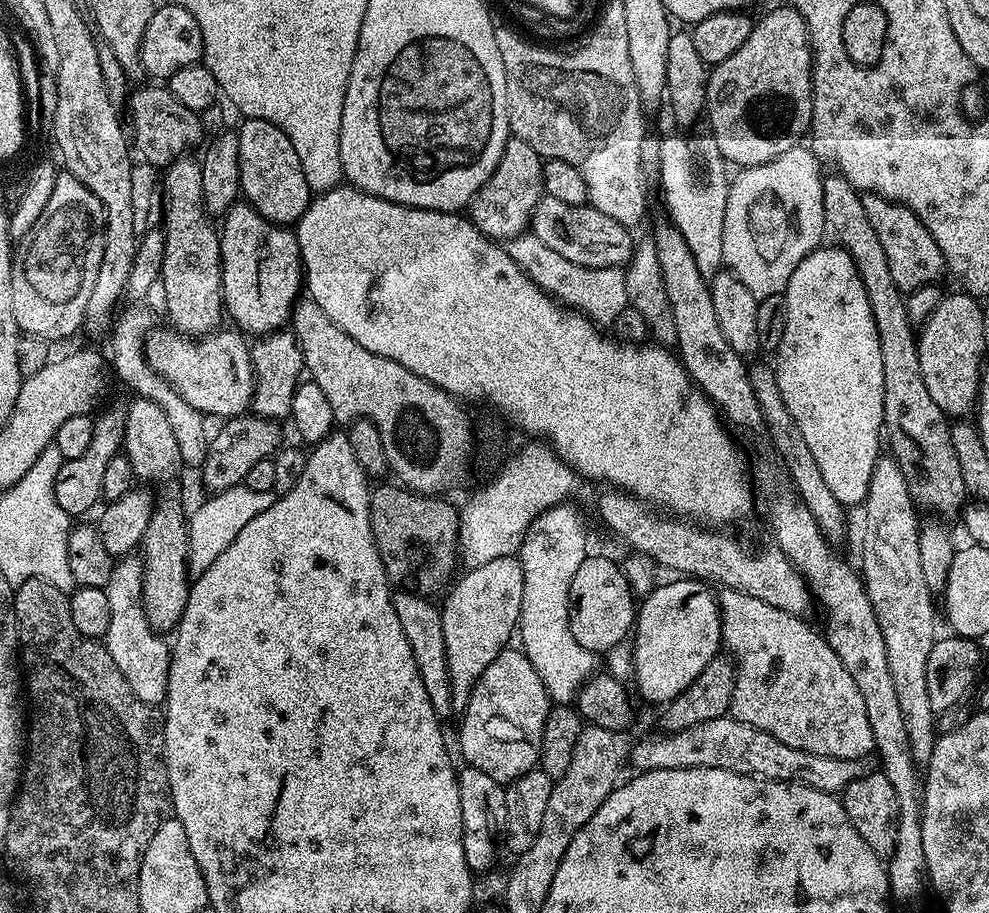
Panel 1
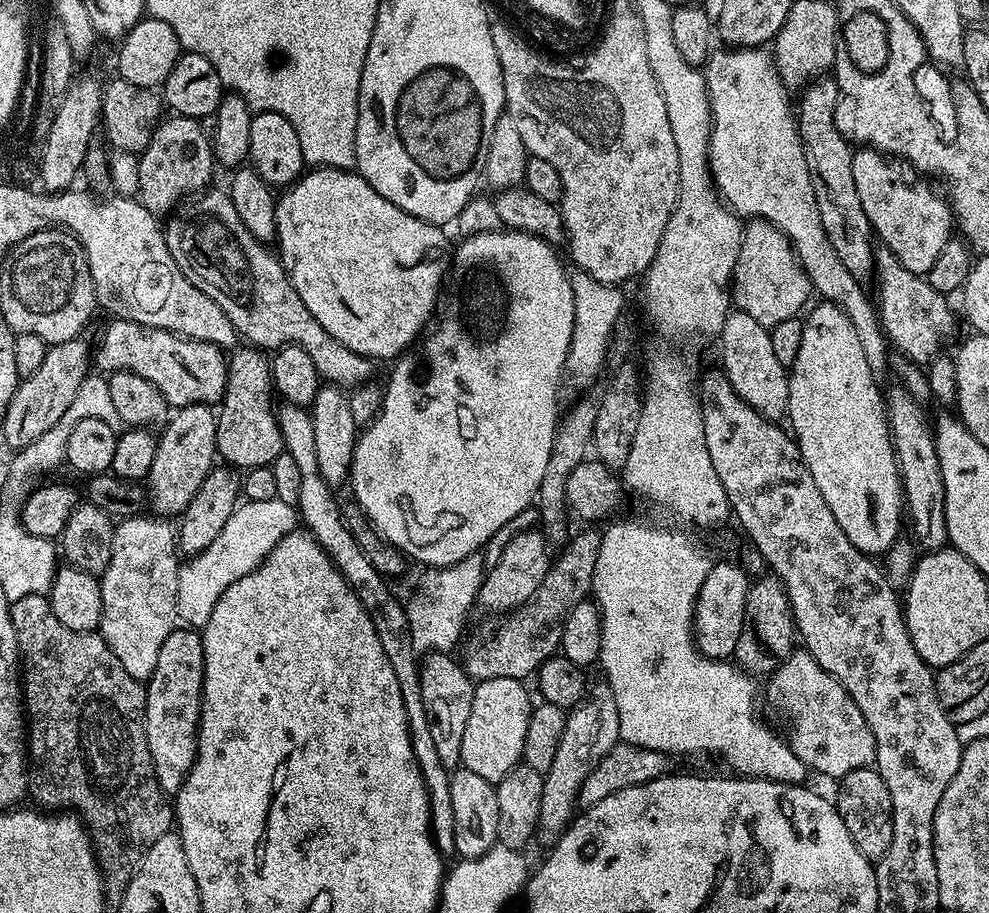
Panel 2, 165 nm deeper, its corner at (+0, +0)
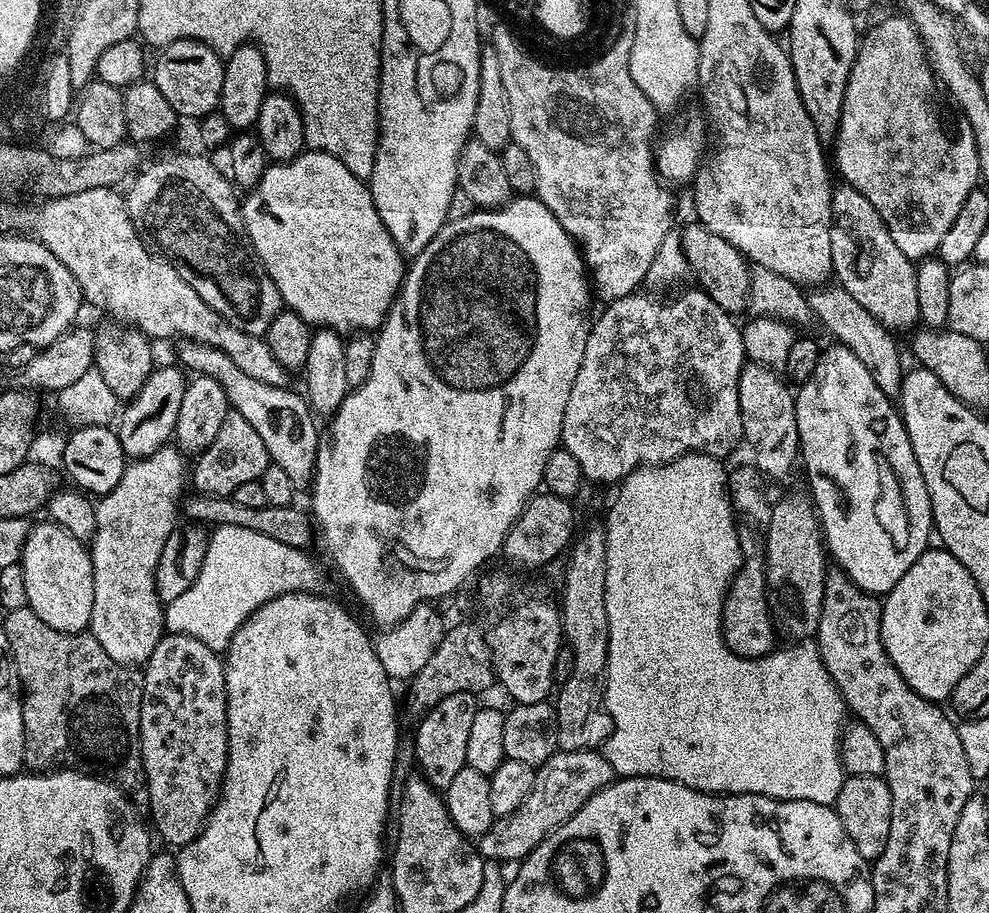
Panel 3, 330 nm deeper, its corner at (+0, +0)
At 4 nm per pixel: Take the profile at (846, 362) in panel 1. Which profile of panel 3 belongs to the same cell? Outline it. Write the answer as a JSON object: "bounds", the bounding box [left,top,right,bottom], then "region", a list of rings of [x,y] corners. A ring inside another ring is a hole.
{"bounds":[795,342,934,594],"region":[[[839,342],[833,343],[833,345],[833,348],[825,347],[821,351],[818,362],[814,366],[814,374],[810,374],[808,381],[799,385],[798,391],[795,393],[798,438],[800,439],[798,456],[802,464],[804,460],[805,466],[808,467],[808,484],[812,487],[810,500],[818,513],[822,536],[826,541],[826,548],[831,559],[833,556],[840,563],[837,564],[839,571],[845,572],[864,592],[887,594],[898,582],[898,578],[902,578],[902,574],[906,574],[906,570],[910,570],[910,566],[914,566],[916,559],[929,547],[928,535],[931,537],[934,532],[932,507],[926,490],[926,482],[922,478],[922,470],[918,466],[916,455],[910,446],[910,438],[906,434],[904,421],[897,405],[889,396],[882,394],[882,390],[878,390],[878,386],[874,386],[874,378],[870,378],[870,370],[866,370],[864,364],[854,354],[854,350],[850,350]]]}

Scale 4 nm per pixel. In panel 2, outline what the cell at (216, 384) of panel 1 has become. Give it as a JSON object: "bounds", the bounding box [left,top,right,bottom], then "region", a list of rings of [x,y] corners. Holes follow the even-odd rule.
{"bounds":[94,318,228,409],"region":[[[112,318],[107,321],[100,345],[94,348],[94,364],[101,373],[133,372],[158,386],[173,409],[191,404],[219,405],[226,390],[228,356],[225,349],[205,340],[195,340],[161,328],[142,326],[138,322]]]}

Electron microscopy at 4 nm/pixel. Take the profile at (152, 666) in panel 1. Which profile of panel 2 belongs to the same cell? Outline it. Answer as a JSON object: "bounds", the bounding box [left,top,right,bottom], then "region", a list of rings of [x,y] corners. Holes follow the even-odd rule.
{"bounds":[99,515,181,682],"region":[[[155,515],[132,516],[129,520],[117,523],[114,527],[114,550],[110,558],[110,566],[106,566],[104,575],[99,577],[102,590],[102,618],[99,633],[108,644],[108,649],[122,662],[126,674],[130,678],[147,682],[150,674],[154,674],[154,666],[158,663],[158,650],[162,650],[162,642],[166,642],[172,629],[177,627],[176,591],[178,590],[178,574],[181,561],[178,557],[178,532],[172,528],[167,519]]]}

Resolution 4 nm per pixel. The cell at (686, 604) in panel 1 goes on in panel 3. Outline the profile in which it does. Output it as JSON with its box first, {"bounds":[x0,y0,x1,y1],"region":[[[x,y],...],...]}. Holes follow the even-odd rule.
{"bounds":[720,555,778,658],"region":[[[759,555],[752,556],[749,560],[747,557],[736,577],[732,579],[732,583],[728,585],[728,593],[724,596],[720,615],[720,629],[726,646],[734,656],[759,658],[769,655],[777,647],[778,632],[770,615],[764,561]]]}

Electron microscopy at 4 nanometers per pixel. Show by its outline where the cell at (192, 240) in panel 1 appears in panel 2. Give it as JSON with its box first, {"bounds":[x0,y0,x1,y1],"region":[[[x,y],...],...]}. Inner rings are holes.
{"bounds":[138,114,214,214],"region":[[[175,114],[161,119],[152,132],[152,140],[139,153],[138,164],[138,199],[146,206],[146,210],[157,214],[168,214],[175,209],[181,200],[207,189],[212,180],[214,157],[212,155],[212,141],[209,136],[202,134],[202,126],[195,116],[178,116]]]}

